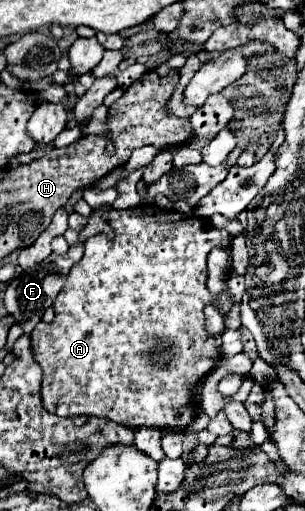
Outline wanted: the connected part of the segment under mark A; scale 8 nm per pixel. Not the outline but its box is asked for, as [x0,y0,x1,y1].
[31,205,229,429]

